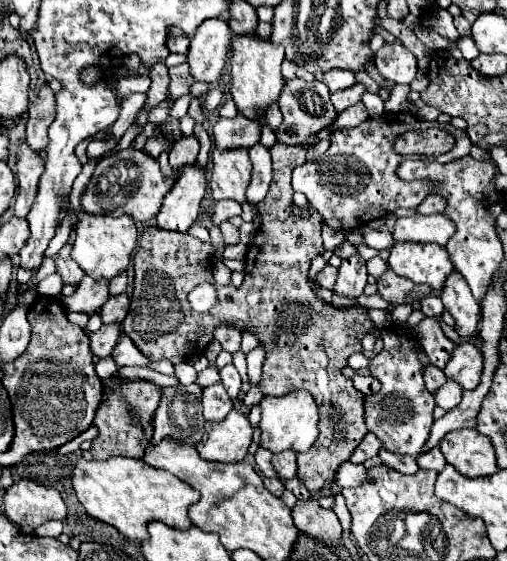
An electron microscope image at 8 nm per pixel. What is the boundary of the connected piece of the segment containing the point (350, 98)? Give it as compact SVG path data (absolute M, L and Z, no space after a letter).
M357 83L357 85L353 85L351 89L345 89L345 91L339 91L339 93L331 93L331 103L333 103L335 111L341 113L341 111L347 109L349 105L359 103L363 93L365 93L365 87L363 87L361 83Z

